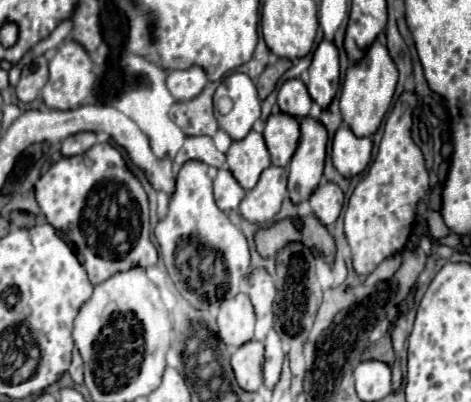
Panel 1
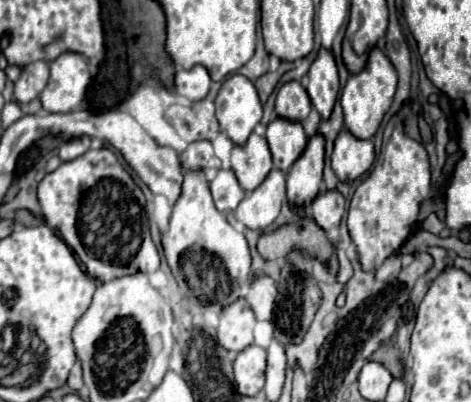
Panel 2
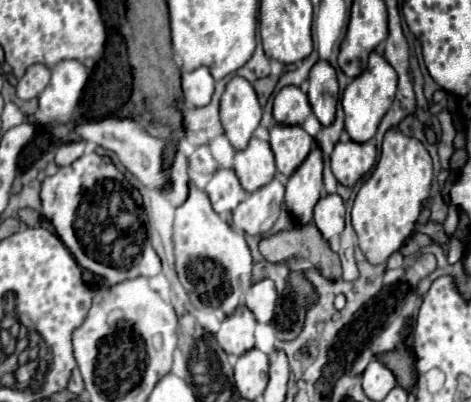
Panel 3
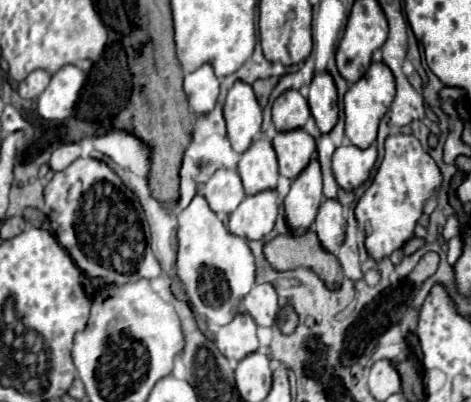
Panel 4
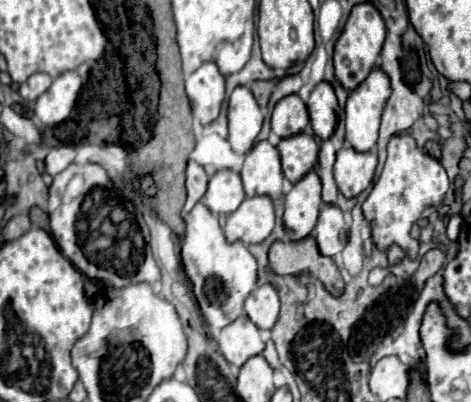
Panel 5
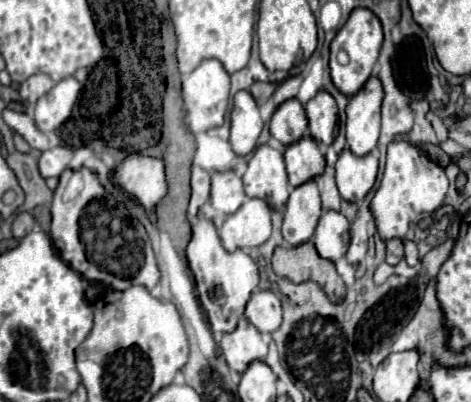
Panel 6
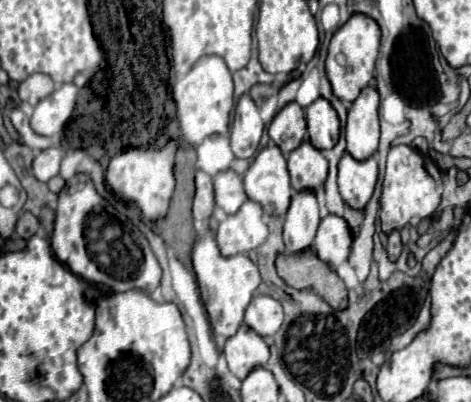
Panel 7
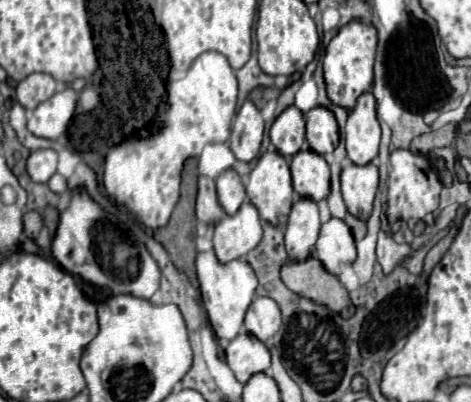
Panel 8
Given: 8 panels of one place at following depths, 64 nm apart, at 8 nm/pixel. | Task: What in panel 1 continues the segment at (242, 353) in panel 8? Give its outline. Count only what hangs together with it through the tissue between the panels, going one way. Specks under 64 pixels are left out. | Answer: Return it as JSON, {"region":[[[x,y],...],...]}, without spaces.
{"region":[[[236,294],[234,298],[228,298],[220,304],[218,334],[228,346],[238,348],[240,344],[252,340],[254,322],[256,322],[256,314],[246,294]]]}

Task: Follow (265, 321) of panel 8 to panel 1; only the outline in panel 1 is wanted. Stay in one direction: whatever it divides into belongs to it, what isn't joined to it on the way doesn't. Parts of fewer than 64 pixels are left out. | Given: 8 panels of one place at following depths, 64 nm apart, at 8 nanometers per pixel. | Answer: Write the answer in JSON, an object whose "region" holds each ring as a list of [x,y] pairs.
{"region":[[[254,268],[250,274],[250,288],[248,288],[248,296],[252,300],[252,306],[256,310],[258,316],[264,316],[276,298],[276,288],[274,288],[274,280],[272,276],[264,270],[264,268]]]}

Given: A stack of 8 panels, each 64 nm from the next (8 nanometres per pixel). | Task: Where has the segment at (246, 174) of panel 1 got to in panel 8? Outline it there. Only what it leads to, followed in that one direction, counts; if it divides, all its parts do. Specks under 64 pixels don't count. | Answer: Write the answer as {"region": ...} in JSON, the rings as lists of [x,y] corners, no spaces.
{"region":[[[264,152],[248,174],[246,194],[270,224],[286,224],[292,208],[292,176],[288,160],[280,152]]]}

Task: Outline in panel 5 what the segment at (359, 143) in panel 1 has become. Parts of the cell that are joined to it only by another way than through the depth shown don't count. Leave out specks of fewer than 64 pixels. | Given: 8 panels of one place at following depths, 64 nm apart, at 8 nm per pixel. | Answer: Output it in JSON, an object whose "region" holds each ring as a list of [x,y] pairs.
{"region":[[[344,146],[336,152],[334,176],[340,192],[346,198],[358,196],[372,184],[376,170],[376,154],[374,152],[356,152],[352,146]]]}

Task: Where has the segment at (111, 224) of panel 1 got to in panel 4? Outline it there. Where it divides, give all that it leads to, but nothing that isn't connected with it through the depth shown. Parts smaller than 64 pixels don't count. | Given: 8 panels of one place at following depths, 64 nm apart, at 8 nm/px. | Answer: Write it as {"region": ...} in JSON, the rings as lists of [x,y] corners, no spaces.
{"region":[[[78,158],[66,170],[52,176],[44,188],[44,200],[44,214],[50,220],[56,240],[88,276],[100,276],[116,286],[160,276],[160,264],[148,242],[140,200],[122,184],[118,174],[106,162]]]}

